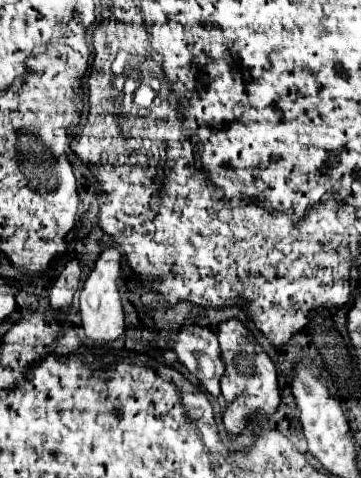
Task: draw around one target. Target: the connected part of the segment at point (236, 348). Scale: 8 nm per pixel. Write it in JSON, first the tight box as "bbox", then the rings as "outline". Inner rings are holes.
{"bbox":[217,319,279,435],"outline":[[[229,319],[219,323],[217,327],[221,357],[225,363],[225,375],[221,377],[221,395],[227,401],[227,409],[223,413],[225,429],[233,435],[241,433],[245,419],[255,417],[255,413],[271,415],[279,407],[279,385],[277,371],[271,363],[271,357],[263,353],[257,337],[247,329],[247,325],[239,319]]]}

